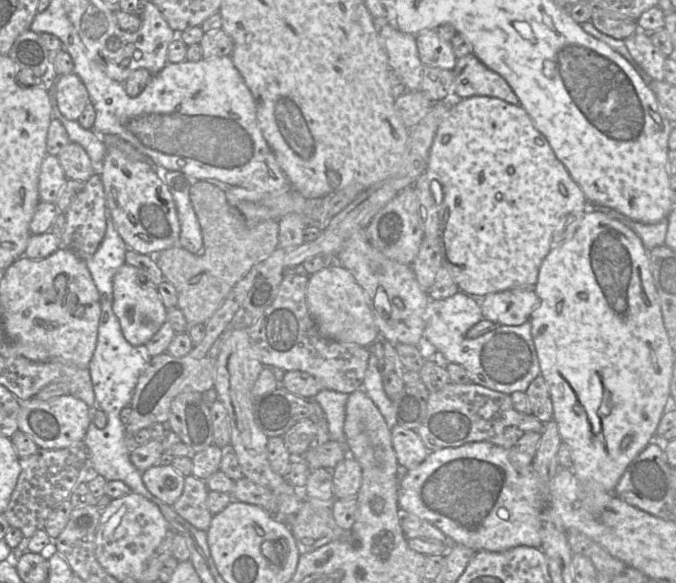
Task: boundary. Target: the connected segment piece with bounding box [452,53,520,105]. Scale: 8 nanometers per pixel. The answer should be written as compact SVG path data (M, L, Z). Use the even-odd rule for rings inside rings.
M473 53L457 59L454 72L454 99L465 99L473 96L495 97L512 105L520 103L519 98L507 81L498 73L487 68Z

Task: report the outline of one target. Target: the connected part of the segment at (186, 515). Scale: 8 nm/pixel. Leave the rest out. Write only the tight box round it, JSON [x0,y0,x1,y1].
[172,475,213,531]

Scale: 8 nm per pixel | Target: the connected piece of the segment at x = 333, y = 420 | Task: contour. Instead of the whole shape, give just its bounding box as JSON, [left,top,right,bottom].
[313,388,348,443]

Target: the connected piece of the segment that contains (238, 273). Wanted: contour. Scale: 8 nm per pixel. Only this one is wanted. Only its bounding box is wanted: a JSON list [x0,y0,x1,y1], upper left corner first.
[154,181,279,325]

